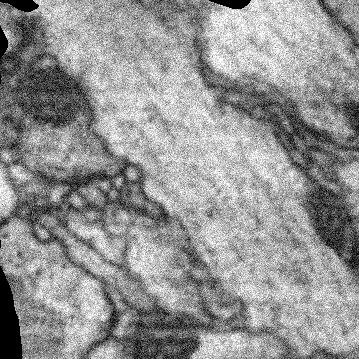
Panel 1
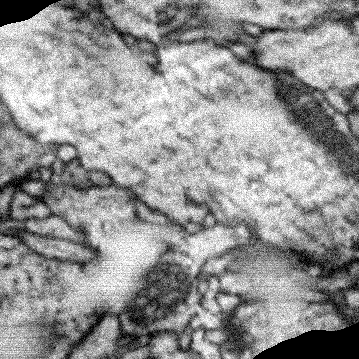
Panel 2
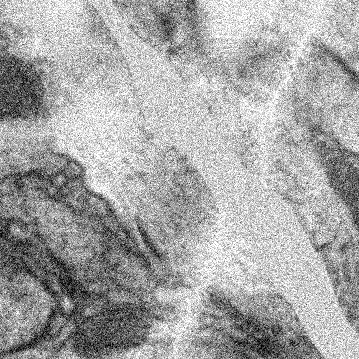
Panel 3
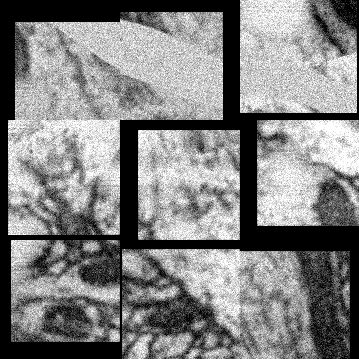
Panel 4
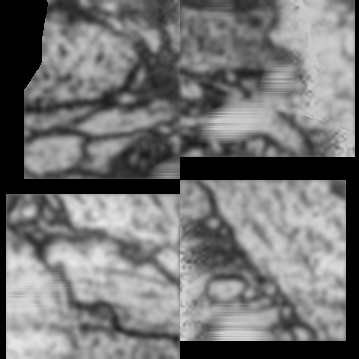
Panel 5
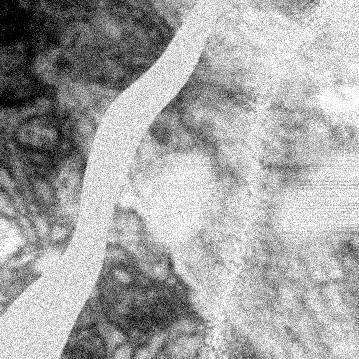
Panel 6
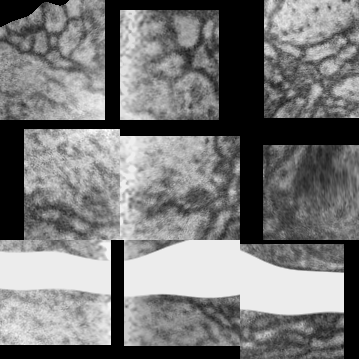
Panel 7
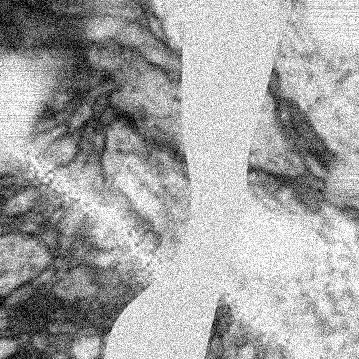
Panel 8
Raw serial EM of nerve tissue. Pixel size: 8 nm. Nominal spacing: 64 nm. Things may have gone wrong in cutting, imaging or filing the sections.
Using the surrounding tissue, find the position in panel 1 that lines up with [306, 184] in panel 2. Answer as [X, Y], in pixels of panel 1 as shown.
[334, 327]

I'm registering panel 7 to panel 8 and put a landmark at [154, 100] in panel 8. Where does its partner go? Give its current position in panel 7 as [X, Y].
[175, 231]

